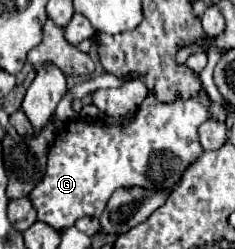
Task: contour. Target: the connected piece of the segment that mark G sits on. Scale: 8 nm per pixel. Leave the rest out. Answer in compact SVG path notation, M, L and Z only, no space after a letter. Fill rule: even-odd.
M200 91L190 99L176 97L172 103L162 103L156 99L156 95L150 93L138 107L134 119L122 125L106 127L100 121L88 123L82 119L66 123L66 129L56 137L56 141L48 151L48 165L42 181L30 193L30 199L38 211L38 219L62 231L72 227L76 219L84 215L90 217L102 215L110 195L118 187L134 187L134 185L154 187L154 189L174 187L174 183L180 181L190 161L196 161L204 151L198 141L198 127L206 119L210 119L210 97Z

